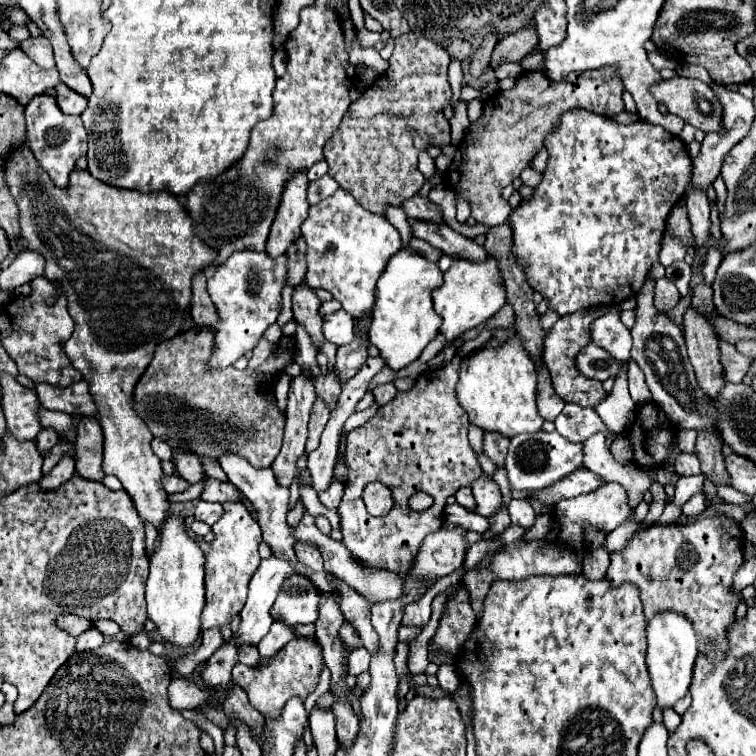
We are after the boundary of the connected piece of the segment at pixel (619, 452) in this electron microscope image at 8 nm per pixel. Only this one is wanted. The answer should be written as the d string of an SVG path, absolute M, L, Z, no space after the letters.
M619 434L615 436L613 444L611 444L611 454L615 456L617 462L625 462L625 464L631 464L631 442L627 440L627 436Z

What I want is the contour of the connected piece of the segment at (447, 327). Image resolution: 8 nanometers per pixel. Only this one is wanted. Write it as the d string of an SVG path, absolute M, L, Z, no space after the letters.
M487 258L483 264L471 264L469 260L453 260L451 268L443 274L443 286L431 292L435 312L443 318L439 334L453 342L463 332L479 326L481 322L495 316L505 304L505 288L499 272L499 264L493 258Z

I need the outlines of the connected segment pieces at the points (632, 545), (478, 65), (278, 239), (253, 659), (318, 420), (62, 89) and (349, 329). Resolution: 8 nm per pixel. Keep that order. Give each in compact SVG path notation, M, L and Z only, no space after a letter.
M725 516L703 518L691 526L651 526L631 536L627 546L611 554L607 580L615 586L631 582L641 590L645 616L661 610L683 612L699 636L699 652L721 660L727 650L727 628L735 622L739 600L731 596L731 576L743 564L743 532Z
M491 32L491 34L485 36L483 44L475 50L475 54L473 54L473 58L471 58L471 68L469 68L469 74L471 74L473 78L479 78L479 76L489 68L491 52L493 52L495 44L497 44L497 36Z
M299 172L299 176L291 178L291 184L287 184L283 192L283 200L279 204L279 212L275 216L275 224L271 226L265 252L273 258L287 252L287 248L301 236L299 228L303 220L307 218L307 174Z
M243 648L243 652L239 652L239 662L243 662L247 666L257 666L257 662L259 662L257 648Z
M315 404L313 412L311 412L311 420L309 420L309 432L313 436L313 448L319 446L319 436L323 432L327 420L329 420L329 408L327 408L327 404Z
M63 82L55 88L55 100L57 100L57 106L61 108L61 112L73 114L73 116L79 116L83 112L83 108L87 106L87 98L79 96L77 92L71 92L71 88L67 88Z
M341 308L333 314L327 314L323 316L323 336L325 340L337 344L337 346L343 346L343 344L349 344L355 334L353 334L353 318Z

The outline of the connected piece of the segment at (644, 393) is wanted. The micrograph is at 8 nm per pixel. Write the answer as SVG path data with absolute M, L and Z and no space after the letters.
M633 360L629 361L628 390L635 404L651 402L651 392L649 392L647 384L645 384L645 376L643 376L641 368Z

